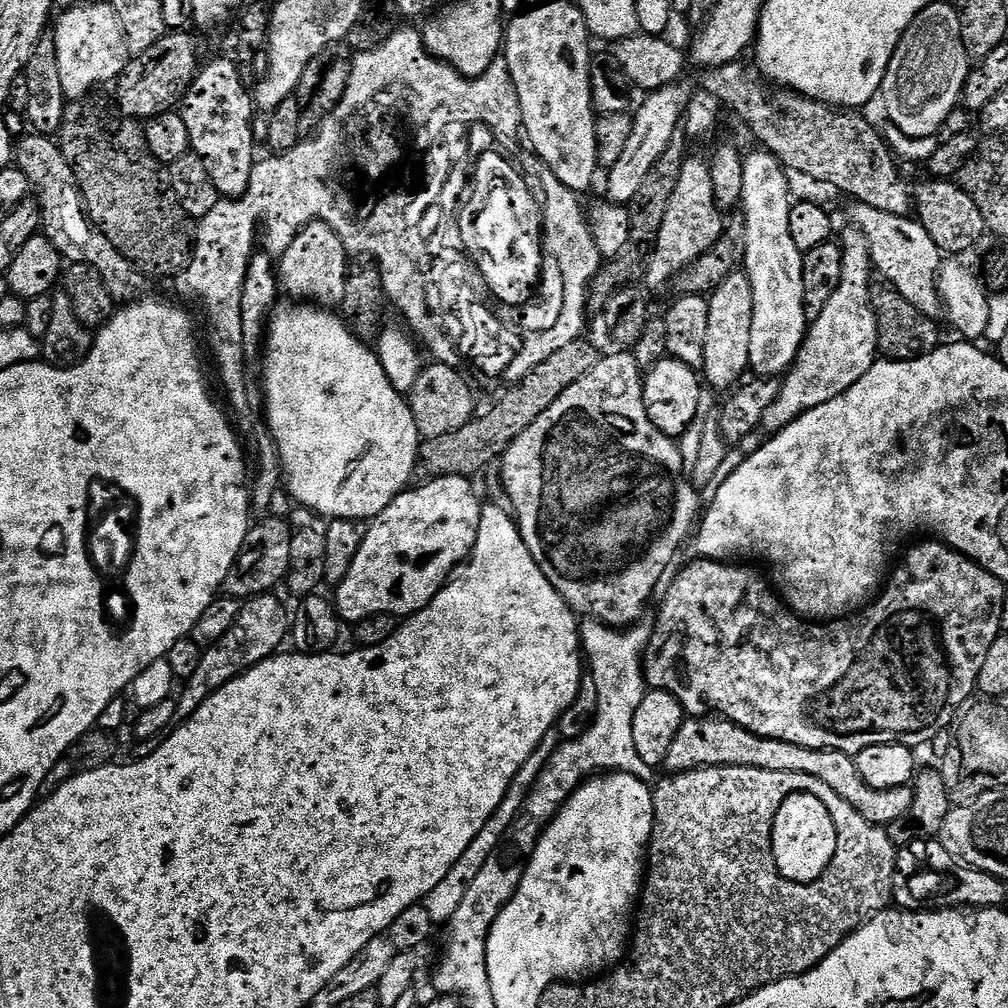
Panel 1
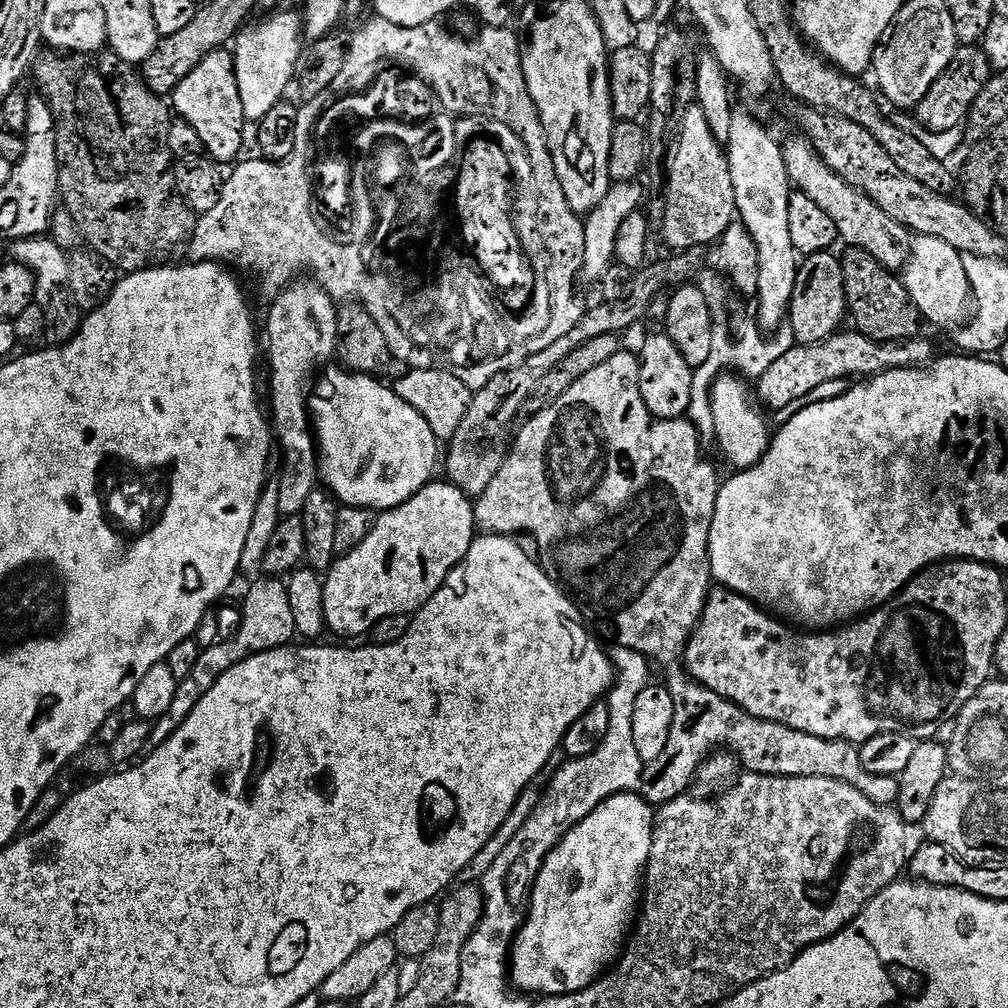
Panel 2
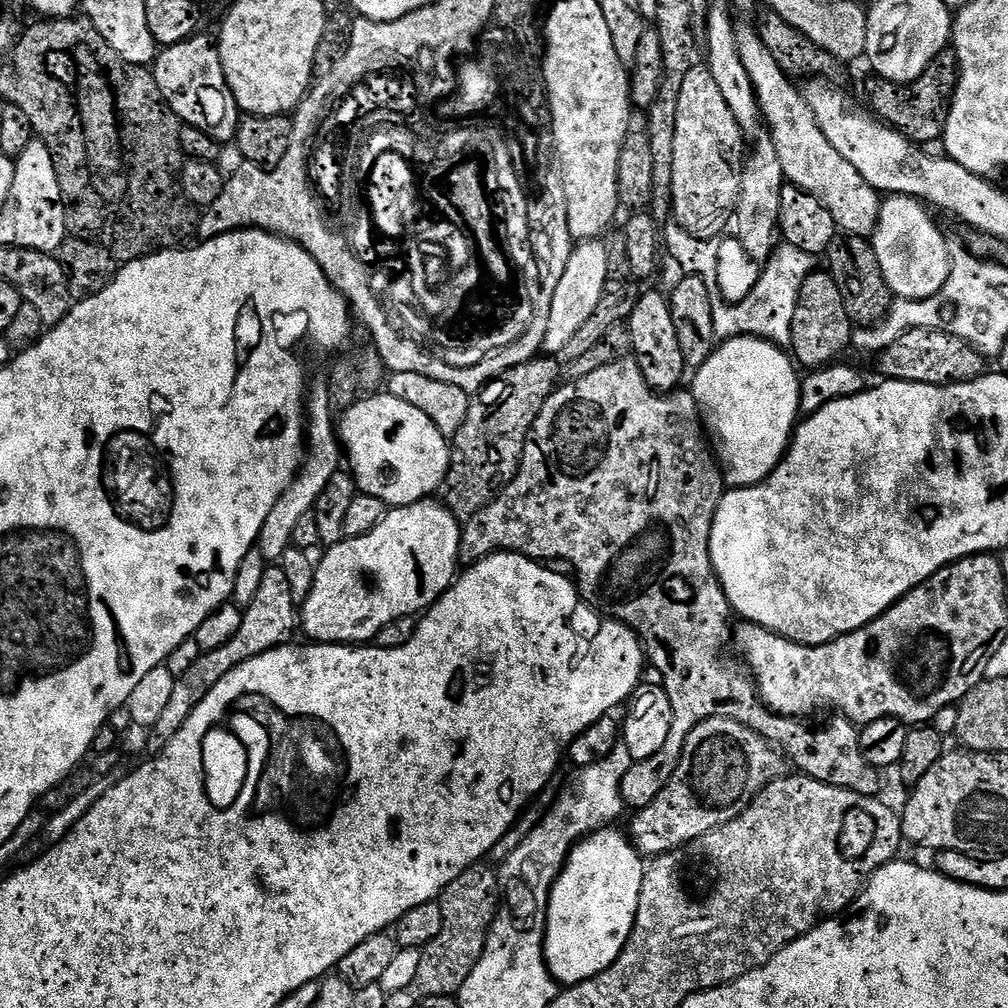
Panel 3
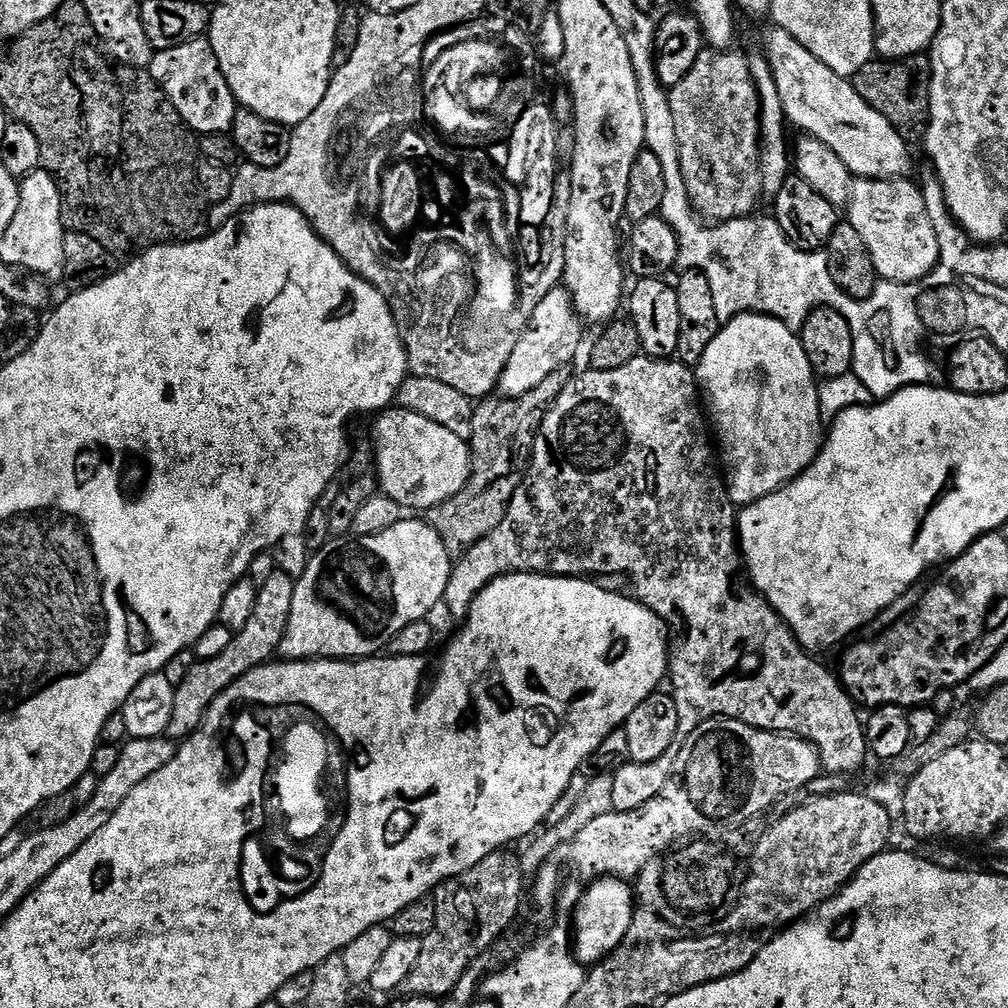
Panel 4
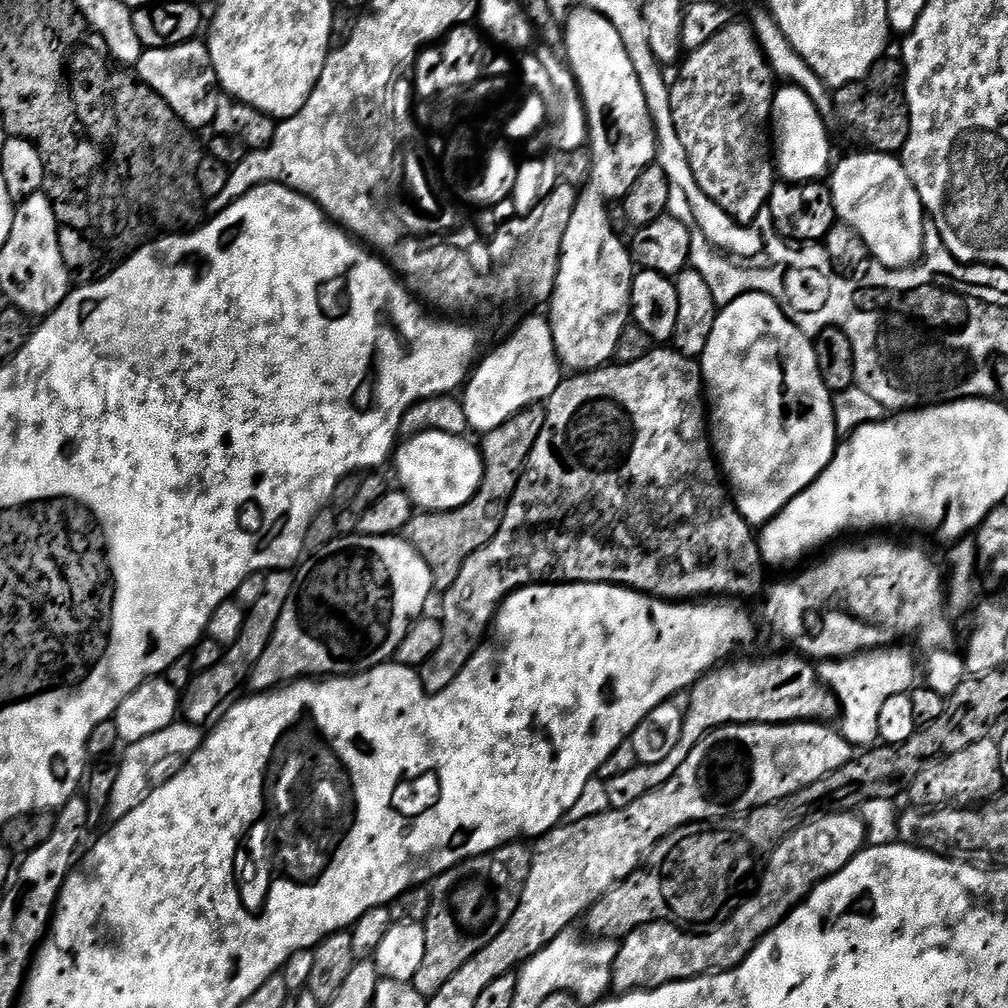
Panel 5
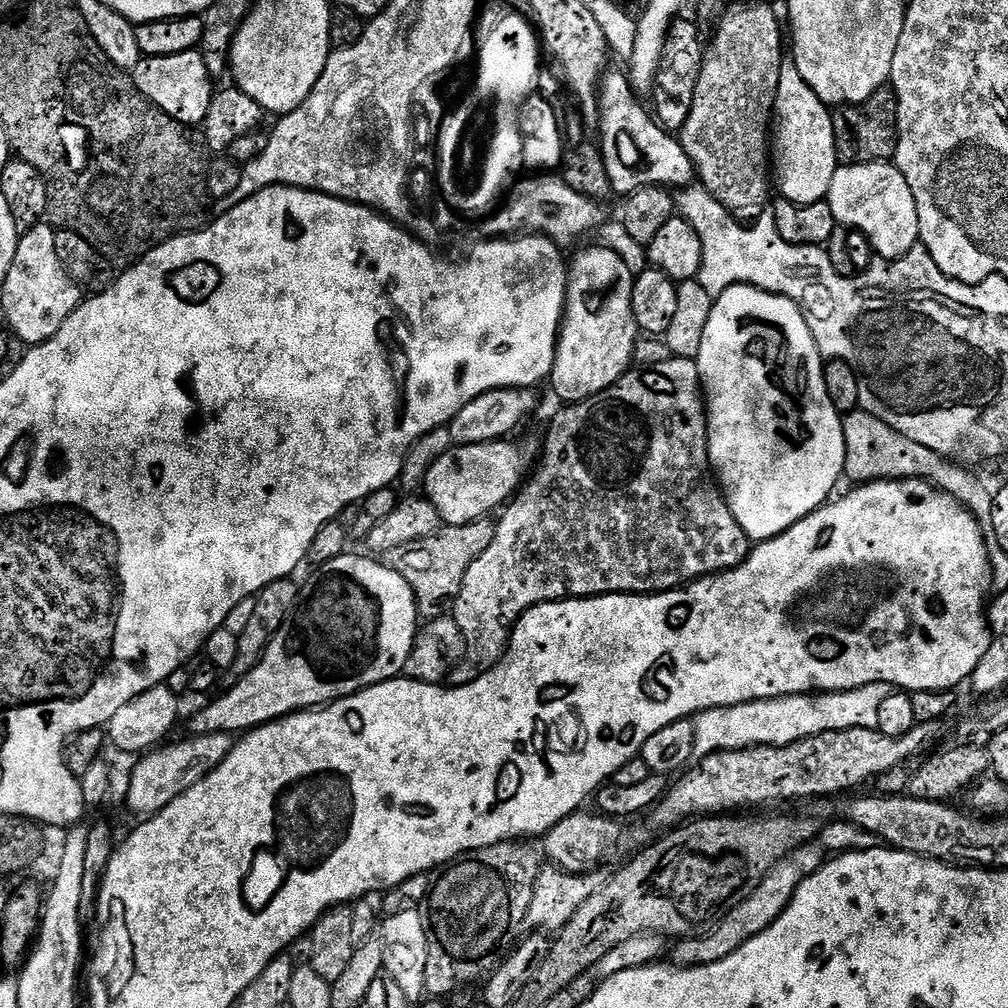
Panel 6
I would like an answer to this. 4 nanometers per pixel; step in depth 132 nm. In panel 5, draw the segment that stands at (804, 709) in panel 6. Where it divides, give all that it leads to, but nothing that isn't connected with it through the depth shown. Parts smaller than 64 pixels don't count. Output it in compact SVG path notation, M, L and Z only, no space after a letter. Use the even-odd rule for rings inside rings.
M883 649L857 653L841 660L824 660L817 663L816 676L833 694L841 710L840 731L854 748L868 748L879 741L878 713L887 698L910 693L915 687L914 670L910 666L896 666L888 660Z

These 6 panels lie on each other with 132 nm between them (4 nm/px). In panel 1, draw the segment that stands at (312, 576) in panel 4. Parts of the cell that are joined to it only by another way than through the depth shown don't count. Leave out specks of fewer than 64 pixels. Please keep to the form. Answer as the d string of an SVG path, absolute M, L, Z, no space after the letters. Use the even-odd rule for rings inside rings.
M439 476L437 480L421 483L417 492L401 492L386 510L376 515L368 525L366 542L362 542L362 550L358 550L346 578L334 588L334 603L341 621L355 622L383 612L407 618L421 612L440 593L476 547L482 501L476 497L472 483L466 476Z

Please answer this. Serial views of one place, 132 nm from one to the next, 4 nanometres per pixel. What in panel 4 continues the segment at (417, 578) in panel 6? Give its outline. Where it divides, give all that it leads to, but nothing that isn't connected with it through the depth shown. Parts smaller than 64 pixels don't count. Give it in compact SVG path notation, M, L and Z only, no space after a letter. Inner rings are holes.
M571 367L559 368L546 378L546 382L541 382L539 386L534 386L530 394L513 396L511 398L485 398L474 407L474 422L472 423L472 438L470 441L470 451L472 454L472 472L468 476L468 484L454 498L450 498L439 508L431 509L426 523L431 528L436 529L436 533L442 538L449 556L459 558L464 553L469 552L486 534L498 530L498 522L508 516L508 507L514 498L514 494L520 489L520 483L530 467L532 458L532 448L536 445L536 435L540 433L542 422L546 414L554 406L558 394L572 380L574 375Z

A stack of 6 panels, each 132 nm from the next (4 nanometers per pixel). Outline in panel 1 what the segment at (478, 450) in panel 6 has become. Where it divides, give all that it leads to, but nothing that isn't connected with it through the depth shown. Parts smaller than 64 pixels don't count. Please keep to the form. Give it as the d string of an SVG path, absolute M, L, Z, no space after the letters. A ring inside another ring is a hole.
M288 302L288 305L277 307L268 321L266 333L266 347L262 352L262 365L264 364L264 384L262 391L266 405L266 419L272 430L272 437L278 446L282 480L285 480L286 491L293 501L301 508L314 510L319 516L328 520L367 520L371 521L394 498L409 487L408 479L413 479L416 471L416 459L420 453L422 437L416 428L414 414L409 401L386 378L386 370L382 370L380 357L363 340L356 337L348 328L344 320L335 311L321 310L316 306L305 306L300 302Z

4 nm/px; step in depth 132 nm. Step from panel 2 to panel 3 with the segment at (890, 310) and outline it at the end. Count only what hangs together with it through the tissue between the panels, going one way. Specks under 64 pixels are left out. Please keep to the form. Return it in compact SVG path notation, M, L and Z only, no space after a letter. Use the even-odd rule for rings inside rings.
M838 234L827 250L826 259L827 269L838 282L846 314L849 315L852 324L858 328L875 327L893 305L894 297L882 278L882 270L871 243L865 237Z

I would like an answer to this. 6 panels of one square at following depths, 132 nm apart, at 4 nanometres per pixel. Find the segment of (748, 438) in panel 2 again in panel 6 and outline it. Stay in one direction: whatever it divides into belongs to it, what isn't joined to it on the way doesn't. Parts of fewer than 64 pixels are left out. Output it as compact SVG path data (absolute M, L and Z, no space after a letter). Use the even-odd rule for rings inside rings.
M732 284L723 294L713 299L710 322L706 322L706 334L702 334L700 355L695 357L695 362L700 371L702 395L706 401L708 413L708 457L712 463L713 473L728 500L738 526L742 526L749 541L768 540L771 536L785 532L787 528L794 526L794 522L806 518L815 508L825 503L837 491L835 490L836 479L840 480L845 475L844 459L847 456L847 450L843 436L844 422L826 390L825 357L820 355L803 308L789 297L777 295L775 292L765 292L764 289L756 288L753 284Z

